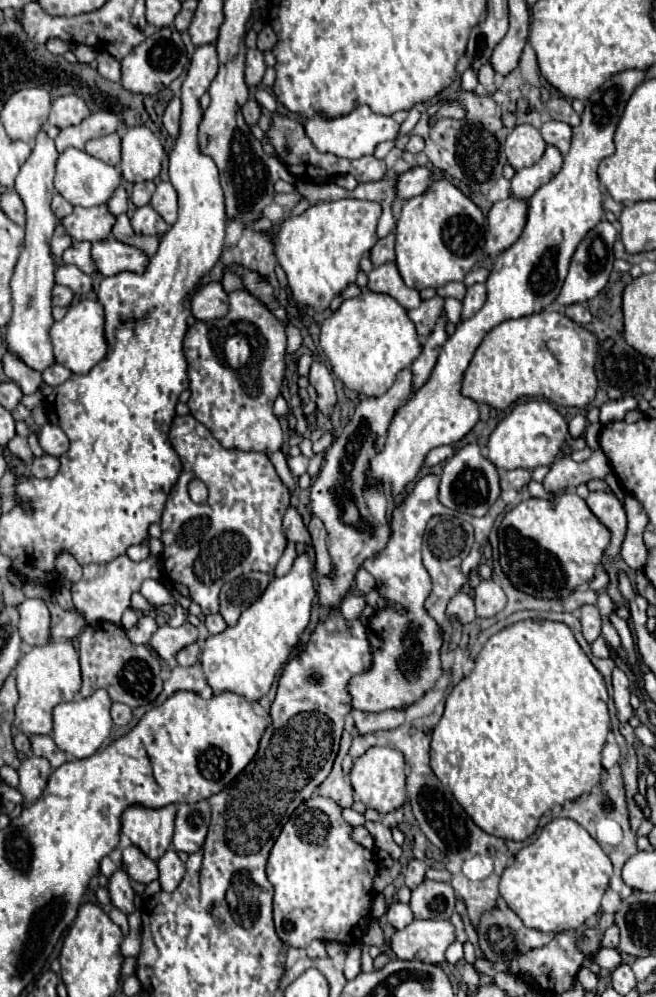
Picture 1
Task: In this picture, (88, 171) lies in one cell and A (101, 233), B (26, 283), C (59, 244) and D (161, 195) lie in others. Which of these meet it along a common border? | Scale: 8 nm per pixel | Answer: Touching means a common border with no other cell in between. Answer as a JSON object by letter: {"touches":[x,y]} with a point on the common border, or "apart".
{"A":{"touches":[90,206]},"B":{"touches":[55,172]},"C":"apart","D":"apart"}

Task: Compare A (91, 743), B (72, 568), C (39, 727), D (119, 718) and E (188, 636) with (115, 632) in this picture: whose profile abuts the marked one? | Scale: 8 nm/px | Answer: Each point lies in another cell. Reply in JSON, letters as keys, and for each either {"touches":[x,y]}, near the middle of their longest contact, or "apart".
{"A":{"touches":[97,689]},"B":"apart","C":{"touches":[80,670]},"D":{"touches":[123,703]},"E":{"touches":[156,654]}}

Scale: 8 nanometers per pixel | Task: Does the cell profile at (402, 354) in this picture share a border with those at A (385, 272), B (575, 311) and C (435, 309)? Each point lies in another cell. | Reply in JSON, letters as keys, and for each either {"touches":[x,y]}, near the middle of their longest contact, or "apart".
{"A":{"touches":[390,297]},"B":"apart","C":{"touches":[415,326]}}

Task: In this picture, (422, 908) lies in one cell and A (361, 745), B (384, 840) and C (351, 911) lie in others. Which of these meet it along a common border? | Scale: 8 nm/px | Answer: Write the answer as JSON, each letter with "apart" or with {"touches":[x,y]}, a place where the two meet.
{"A":"apart","B":"apart","C":"apart"}

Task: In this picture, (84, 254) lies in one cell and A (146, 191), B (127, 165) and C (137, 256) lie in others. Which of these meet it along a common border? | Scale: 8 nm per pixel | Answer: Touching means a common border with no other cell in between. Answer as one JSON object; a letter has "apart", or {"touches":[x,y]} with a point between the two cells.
{"A":"apart","B":"apart","C":{"touches":[92,259]}}

